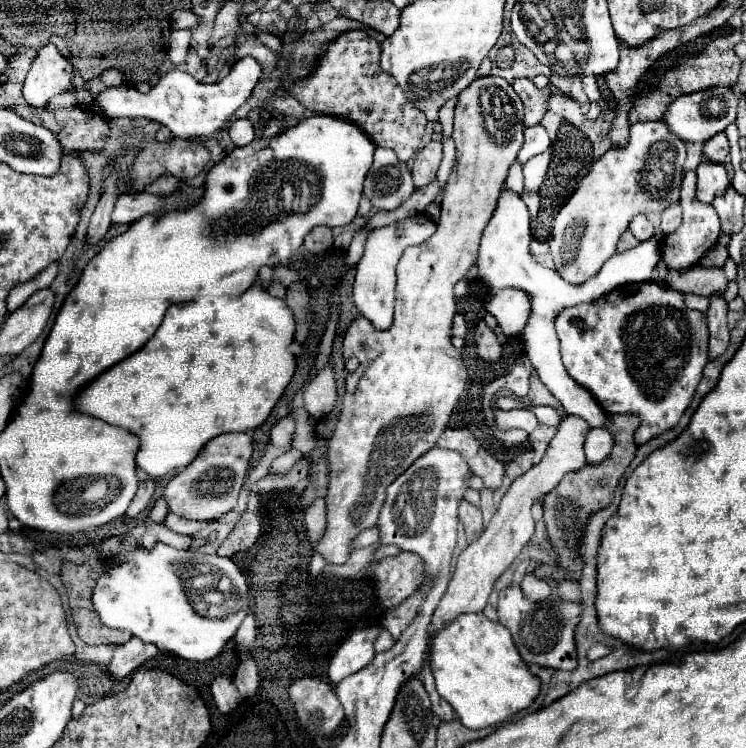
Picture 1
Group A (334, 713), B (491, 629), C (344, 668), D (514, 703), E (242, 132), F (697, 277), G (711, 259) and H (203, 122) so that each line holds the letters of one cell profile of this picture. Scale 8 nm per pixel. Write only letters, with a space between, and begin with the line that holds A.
A
B D
C
E
F
G
H

